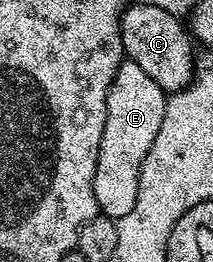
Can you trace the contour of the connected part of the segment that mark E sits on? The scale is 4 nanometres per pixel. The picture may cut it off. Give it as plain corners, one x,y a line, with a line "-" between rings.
124,59
117,67
117,75
113,75
111,90
107,96
105,107
105,131
101,131
101,147
97,155
97,171
93,175
93,191
97,195
97,203
102,216
118,219
129,215
137,203
137,187
141,167
145,163
145,155
149,155
149,147
153,147
153,139
157,139
157,131
161,131
161,119
165,119
165,107
168,94
149,75
145,75
137,63

